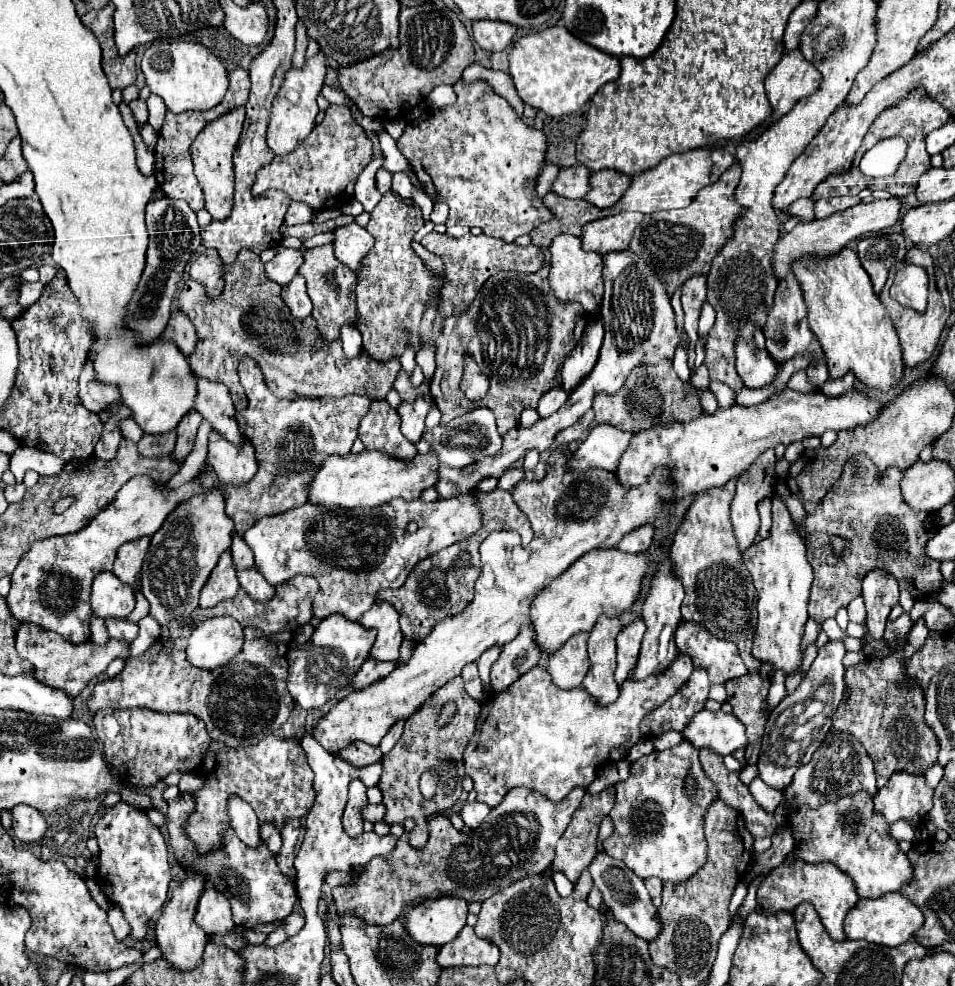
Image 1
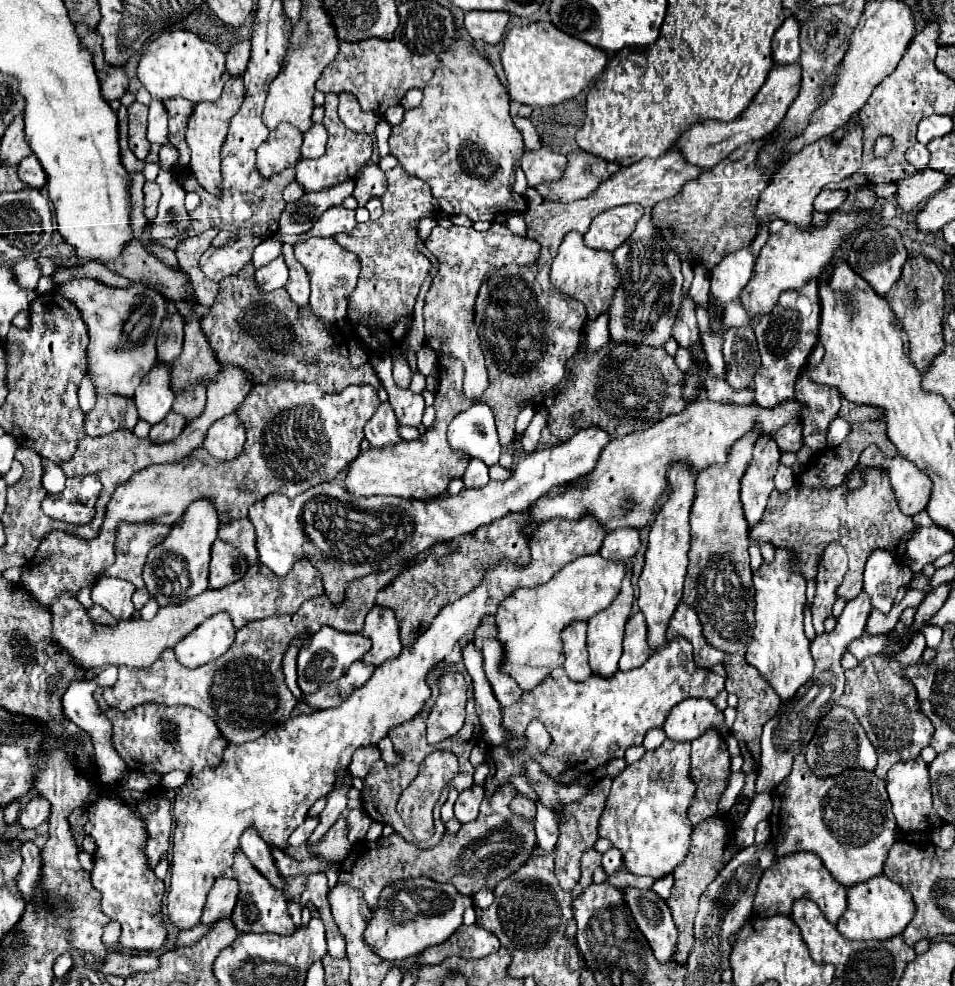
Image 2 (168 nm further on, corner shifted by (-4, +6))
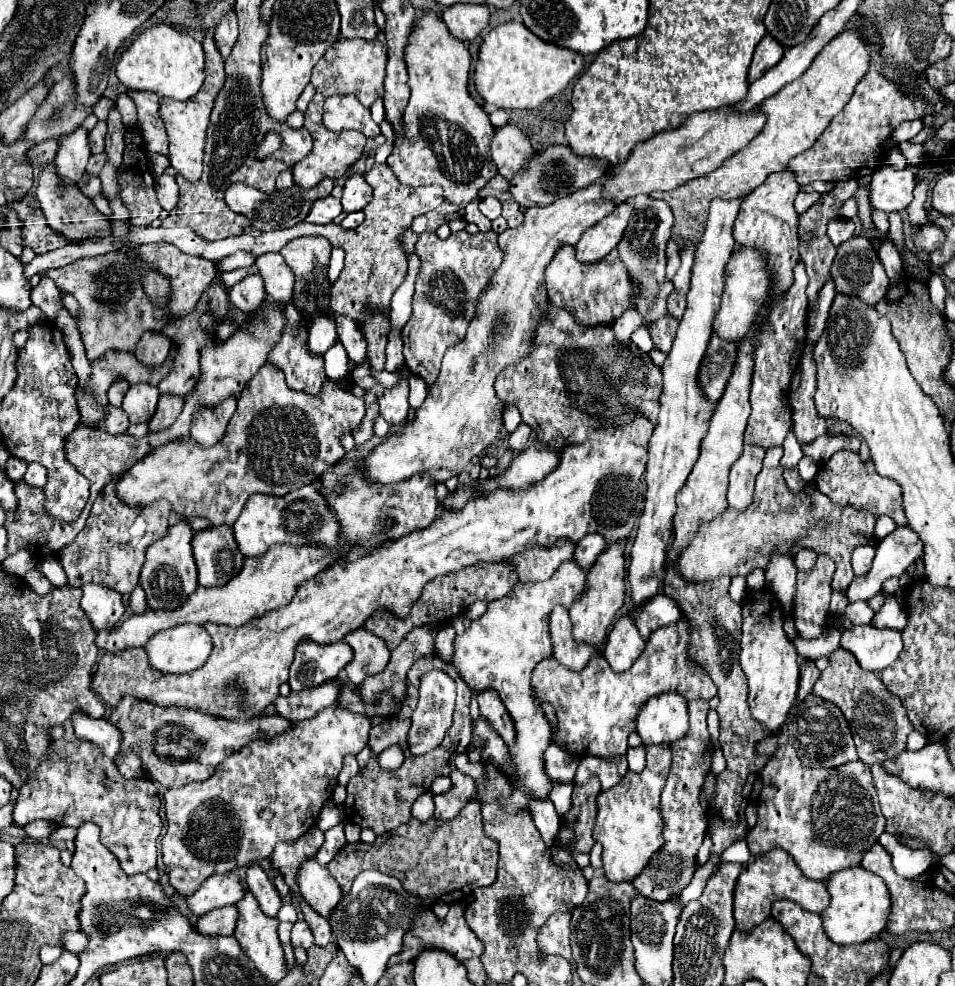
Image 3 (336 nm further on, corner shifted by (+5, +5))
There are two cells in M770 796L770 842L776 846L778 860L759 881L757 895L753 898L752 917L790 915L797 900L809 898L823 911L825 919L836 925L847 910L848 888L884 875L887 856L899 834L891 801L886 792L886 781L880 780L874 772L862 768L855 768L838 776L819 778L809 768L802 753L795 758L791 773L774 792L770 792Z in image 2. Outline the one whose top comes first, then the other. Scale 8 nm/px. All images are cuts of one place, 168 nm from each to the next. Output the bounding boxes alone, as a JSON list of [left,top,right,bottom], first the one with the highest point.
[[768,753,899,888],[752,852,848,924]]

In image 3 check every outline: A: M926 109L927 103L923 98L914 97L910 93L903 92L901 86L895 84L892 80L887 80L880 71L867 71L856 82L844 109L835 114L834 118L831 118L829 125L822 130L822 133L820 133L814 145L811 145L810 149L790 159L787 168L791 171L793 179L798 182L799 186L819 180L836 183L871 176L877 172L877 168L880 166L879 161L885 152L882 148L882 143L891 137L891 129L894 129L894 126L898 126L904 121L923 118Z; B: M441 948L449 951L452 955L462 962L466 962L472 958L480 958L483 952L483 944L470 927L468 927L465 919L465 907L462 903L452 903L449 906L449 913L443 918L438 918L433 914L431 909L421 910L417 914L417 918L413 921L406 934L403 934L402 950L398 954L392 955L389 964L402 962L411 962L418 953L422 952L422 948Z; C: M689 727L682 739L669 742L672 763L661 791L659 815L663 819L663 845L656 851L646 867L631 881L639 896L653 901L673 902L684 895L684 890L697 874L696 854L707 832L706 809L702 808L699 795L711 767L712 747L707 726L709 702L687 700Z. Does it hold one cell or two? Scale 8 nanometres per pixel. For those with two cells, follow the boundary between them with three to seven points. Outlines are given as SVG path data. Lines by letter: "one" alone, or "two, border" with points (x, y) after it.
A: one
B: one
C: one

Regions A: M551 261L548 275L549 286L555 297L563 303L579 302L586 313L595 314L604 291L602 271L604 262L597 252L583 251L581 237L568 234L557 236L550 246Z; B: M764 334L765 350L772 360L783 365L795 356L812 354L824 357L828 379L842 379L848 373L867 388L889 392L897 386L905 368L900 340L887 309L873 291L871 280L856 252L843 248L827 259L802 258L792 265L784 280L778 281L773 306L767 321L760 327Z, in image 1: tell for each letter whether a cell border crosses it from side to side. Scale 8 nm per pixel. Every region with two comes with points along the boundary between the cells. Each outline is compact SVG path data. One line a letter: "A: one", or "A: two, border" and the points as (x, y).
A: one
B: two, border (792, 272), (802, 291), (803, 301), (807, 310), (807, 324), (824, 356)

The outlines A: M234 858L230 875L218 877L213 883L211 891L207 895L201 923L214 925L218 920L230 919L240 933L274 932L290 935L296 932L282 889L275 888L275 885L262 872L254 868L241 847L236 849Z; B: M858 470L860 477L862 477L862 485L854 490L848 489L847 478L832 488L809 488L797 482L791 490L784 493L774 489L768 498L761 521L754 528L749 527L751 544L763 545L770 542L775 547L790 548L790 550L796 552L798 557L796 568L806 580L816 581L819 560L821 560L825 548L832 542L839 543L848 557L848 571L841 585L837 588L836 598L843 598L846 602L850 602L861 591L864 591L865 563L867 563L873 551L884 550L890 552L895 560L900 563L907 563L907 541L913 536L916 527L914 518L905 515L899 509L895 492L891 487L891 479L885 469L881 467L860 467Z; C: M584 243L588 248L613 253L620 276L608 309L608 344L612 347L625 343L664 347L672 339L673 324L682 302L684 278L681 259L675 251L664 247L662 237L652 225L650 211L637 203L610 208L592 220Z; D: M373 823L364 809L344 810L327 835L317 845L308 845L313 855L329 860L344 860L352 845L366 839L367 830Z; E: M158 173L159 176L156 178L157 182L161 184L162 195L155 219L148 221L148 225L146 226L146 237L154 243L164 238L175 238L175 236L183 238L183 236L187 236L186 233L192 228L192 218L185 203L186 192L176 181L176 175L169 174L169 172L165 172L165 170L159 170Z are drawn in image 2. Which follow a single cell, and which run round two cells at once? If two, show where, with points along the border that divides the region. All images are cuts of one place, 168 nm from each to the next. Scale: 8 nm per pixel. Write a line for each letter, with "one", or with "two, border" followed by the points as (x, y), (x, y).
A: two, border (230, 874), (238, 887), (237, 901), (230, 919)
B: one
C: two, border (647, 210), (638, 220), (628, 237), (611, 252)
D: two, border (346, 810), (347, 839), (352, 844)
E: one

